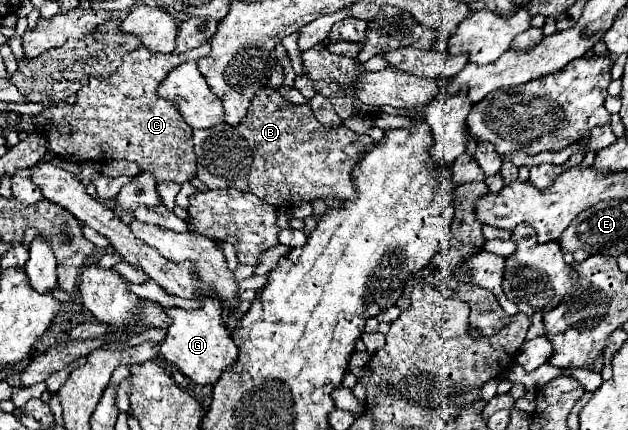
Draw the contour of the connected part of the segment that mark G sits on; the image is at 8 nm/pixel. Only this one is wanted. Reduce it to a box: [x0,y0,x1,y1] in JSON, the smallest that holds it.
[160,295,238,385]

